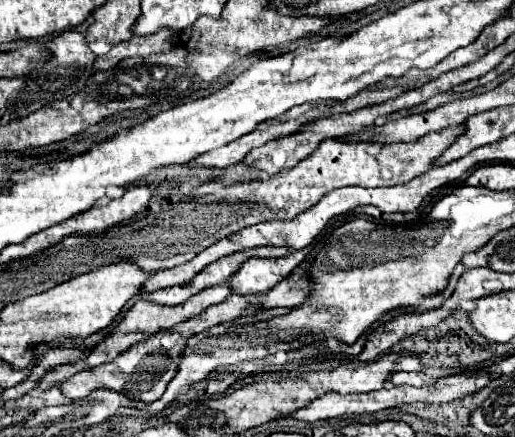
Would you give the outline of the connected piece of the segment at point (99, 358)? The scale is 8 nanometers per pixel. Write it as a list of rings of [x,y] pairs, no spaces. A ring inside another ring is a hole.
[[[216,284],[216,286],[212,286],[212,288],[204,288],[202,292],[198,292],[196,296],[188,298],[184,304],[178,304],[178,306],[162,306],[162,304],[154,304],[154,302],[150,302],[150,300],[138,300],[138,302],[126,312],[126,316],[118,322],[118,326],[116,326],[116,328],[114,328],[114,330],[112,330],[112,332],[110,332],[110,334],[108,334],[108,336],[106,336],[96,348],[88,350],[84,358],[80,358],[78,362],[72,362],[72,364],[60,364],[60,366],[48,370],[48,372],[44,374],[44,378],[36,384],[34,394],[36,394],[36,392],[44,392],[46,388],[60,384],[60,380],[66,380],[68,376],[80,372],[80,368],[92,368],[92,366],[96,366],[96,364],[104,364],[104,362],[116,358],[120,352],[128,350],[132,344],[138,344],[138,342],[146,340],[148,336],[152,336],[152,332],[168,330],[168,328],[172,328],[174,324],[184,322],[184,320],[196,316],[196,314],[200,314],[204,308],[222,302],[228,294],[230,294],[230,292],[228,292],[228,284]]]

